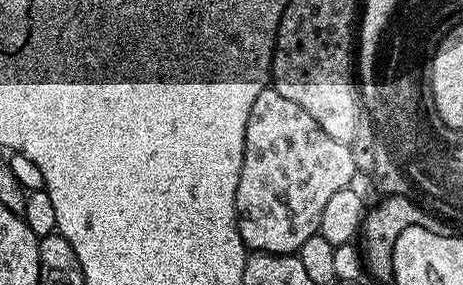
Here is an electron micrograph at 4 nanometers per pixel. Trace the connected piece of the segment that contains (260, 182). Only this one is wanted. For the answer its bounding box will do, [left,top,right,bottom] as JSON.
[236,88,357,254]

